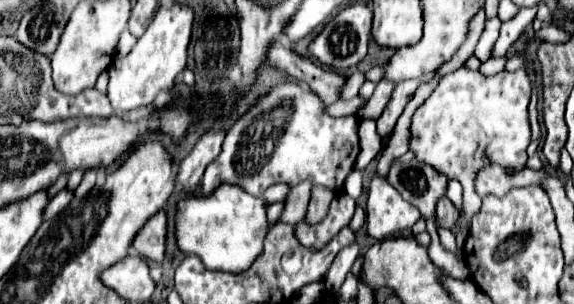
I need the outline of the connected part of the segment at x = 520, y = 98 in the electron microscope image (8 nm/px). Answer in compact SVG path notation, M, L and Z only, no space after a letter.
M459 68L443 76L443 80L433 90L433 94L413 114L411 148L417 154L417 160L429 162L437 172L443 172L447 178L457 178L463 186L463 210L461 210L461 218L451 228L453 234L457 234L459 230L467 234L471 226L471 218L481 208L481 198L477 196L473 186L475 176L481 168L489 164L501 164L503 168L511 166L515 172L525 168L525 162L527 162L525 150L531 142L531 128L529 128L529 116L527 116L529 100L531 100L531 80L525 68L519 68L517 72L499 72L491 78L485 78L477 70Z

